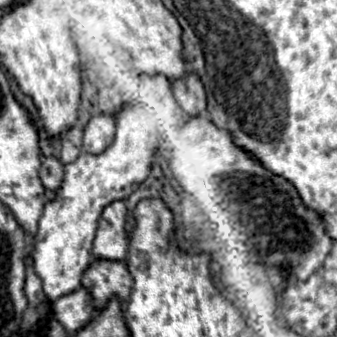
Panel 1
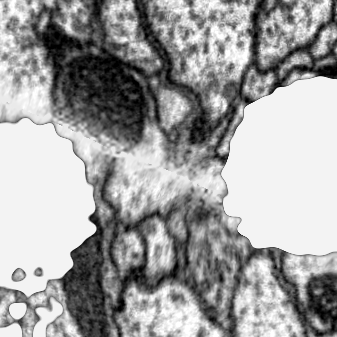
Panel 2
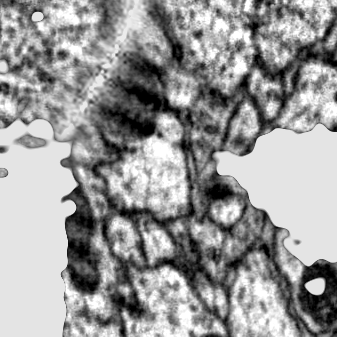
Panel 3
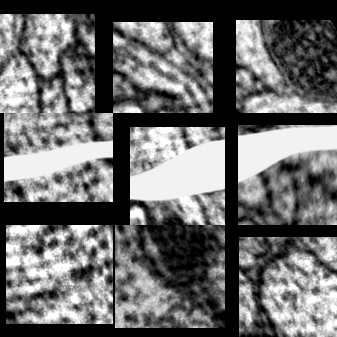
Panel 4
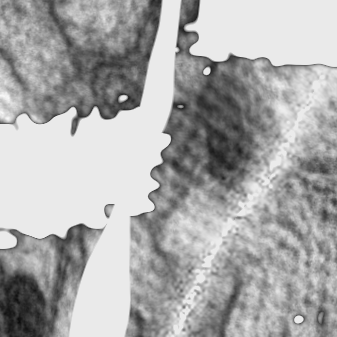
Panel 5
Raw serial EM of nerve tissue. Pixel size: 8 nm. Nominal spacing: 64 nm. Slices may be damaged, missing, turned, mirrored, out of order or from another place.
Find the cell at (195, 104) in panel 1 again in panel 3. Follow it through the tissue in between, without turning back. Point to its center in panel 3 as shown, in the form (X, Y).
(122, 233)

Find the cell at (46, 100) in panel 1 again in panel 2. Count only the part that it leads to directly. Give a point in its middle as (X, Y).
(268, 334)

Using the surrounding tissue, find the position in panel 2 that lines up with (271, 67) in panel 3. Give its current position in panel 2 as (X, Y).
(262, 72)

